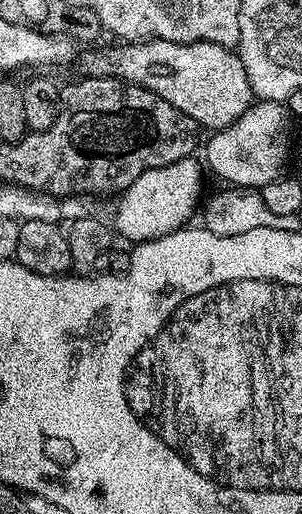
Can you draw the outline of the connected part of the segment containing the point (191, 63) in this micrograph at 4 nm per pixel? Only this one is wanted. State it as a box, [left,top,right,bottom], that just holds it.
[79,39,254,131]

